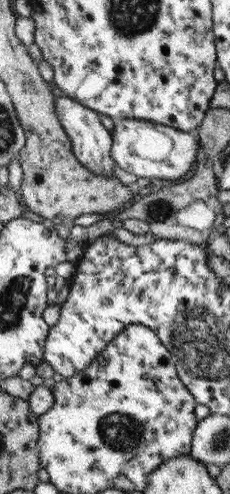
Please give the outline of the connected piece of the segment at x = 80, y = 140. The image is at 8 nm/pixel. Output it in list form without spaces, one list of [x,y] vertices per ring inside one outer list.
[[[65,95],[55,97],[53,107],[55,115],[57,115],[57,119],[69,139],[70,148],[75,159],[93,174],[111,176],[114,164],[109,155],[112,137],[110,131],[101,125],[98,113]]]

